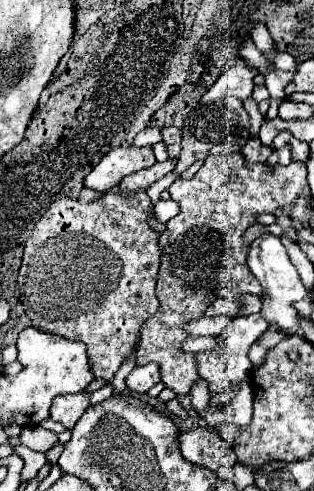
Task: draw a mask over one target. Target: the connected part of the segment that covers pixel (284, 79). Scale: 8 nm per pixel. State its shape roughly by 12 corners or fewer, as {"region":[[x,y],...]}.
{"region":[[271,66],[265,85],[271,99],[282,102],[293,74]]}

